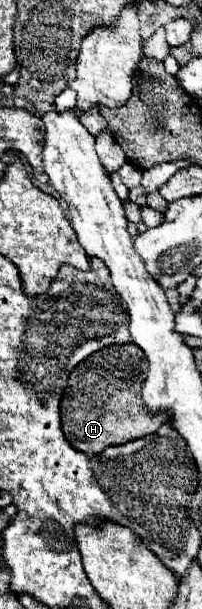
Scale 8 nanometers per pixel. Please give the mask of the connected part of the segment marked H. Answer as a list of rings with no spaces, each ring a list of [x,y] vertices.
[[[134,343],[110,345],[88,355],[74,367],[62,395],[62,431],[74,449],[96,455],[108,445],[122,445],[152,435],[168,423],[168,415],[152,415],[142,403],[142,379],[146,377],[146,355]]]

